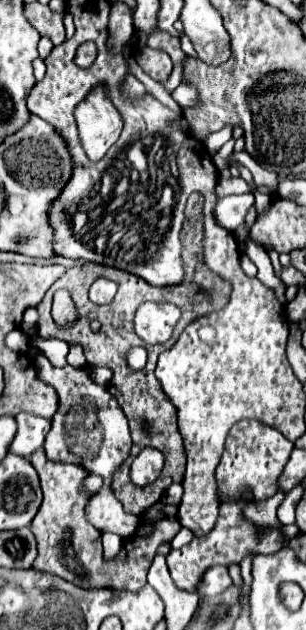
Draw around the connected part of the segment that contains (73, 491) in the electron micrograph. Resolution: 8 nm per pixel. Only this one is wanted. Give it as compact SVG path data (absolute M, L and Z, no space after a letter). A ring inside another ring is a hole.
M40 448L32 454L32 464L40 474L42 492L44 492L42 506L30 524L30 530L38 542L38 556L32 564L32 568L60 576L80 588L110 588L110 590L138 592L146 584L146 574L148 574L148 568L150 568L158 548L164 542L170 542L182 528L176 518L170 518L176 514L178 506L164 504L164 502L158 504L156 510L162 512L166 518L162 522L156 522L156 526L144 514L140 518L136 536L124 540L122 550L116 556L116 560L106 562L102 558L102 532L96 530L84 516L84 508L86 508L88 500L92 498L92 494L86 492L86 488L84 488L84 480L88 476L86 468L80 464L52 462L46 458L44 448ZM150 528L154 528L154 532Z

